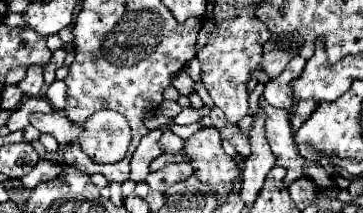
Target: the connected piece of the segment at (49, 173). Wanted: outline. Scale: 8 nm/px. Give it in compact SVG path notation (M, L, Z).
M38 161L36 165L34 165L34 169L32 169L32 173L28 173L28 175L24 175L20 181L22 181L22 185L26 187L26 189L34 189L34 185L38 185L40 181L48 181L48 179L52 179L52 177L56 177L56 173L58 173L58 165L56 163L52 163L52 161Z

